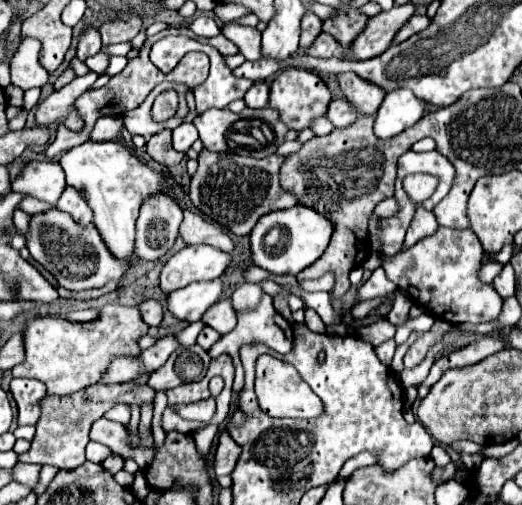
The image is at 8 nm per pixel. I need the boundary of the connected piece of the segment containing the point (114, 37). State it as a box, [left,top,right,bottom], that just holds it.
[99,16,141,44]

